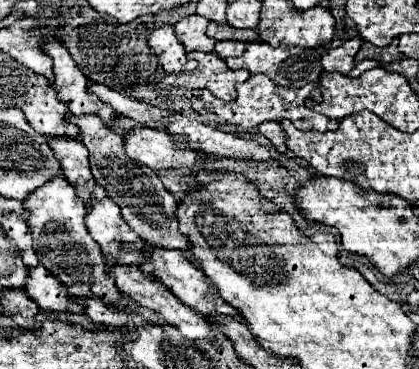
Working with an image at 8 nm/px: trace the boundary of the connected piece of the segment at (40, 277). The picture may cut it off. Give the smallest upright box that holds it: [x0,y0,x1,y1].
[24,264,82,314]

